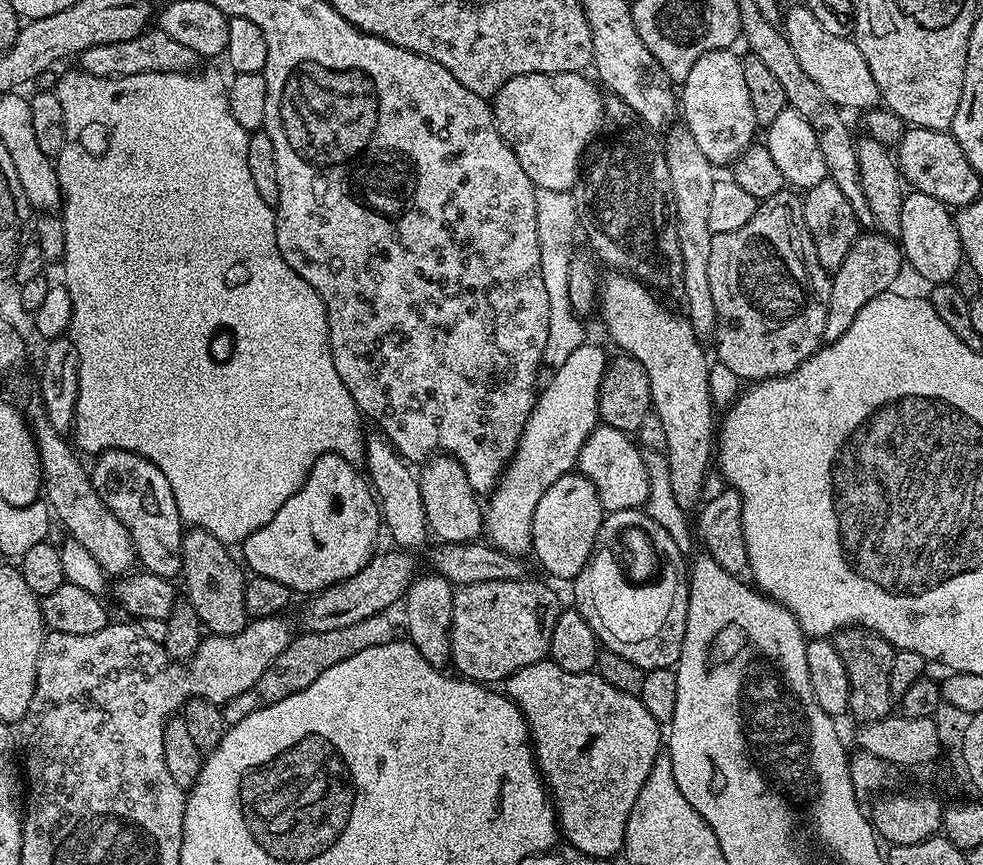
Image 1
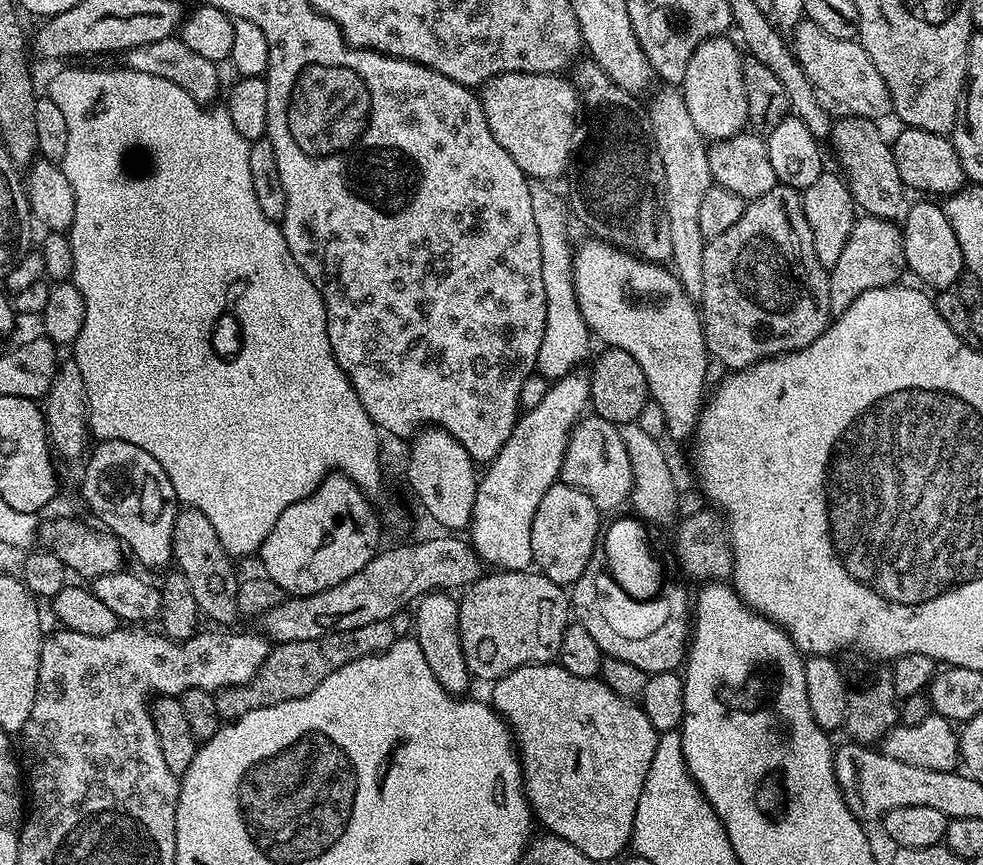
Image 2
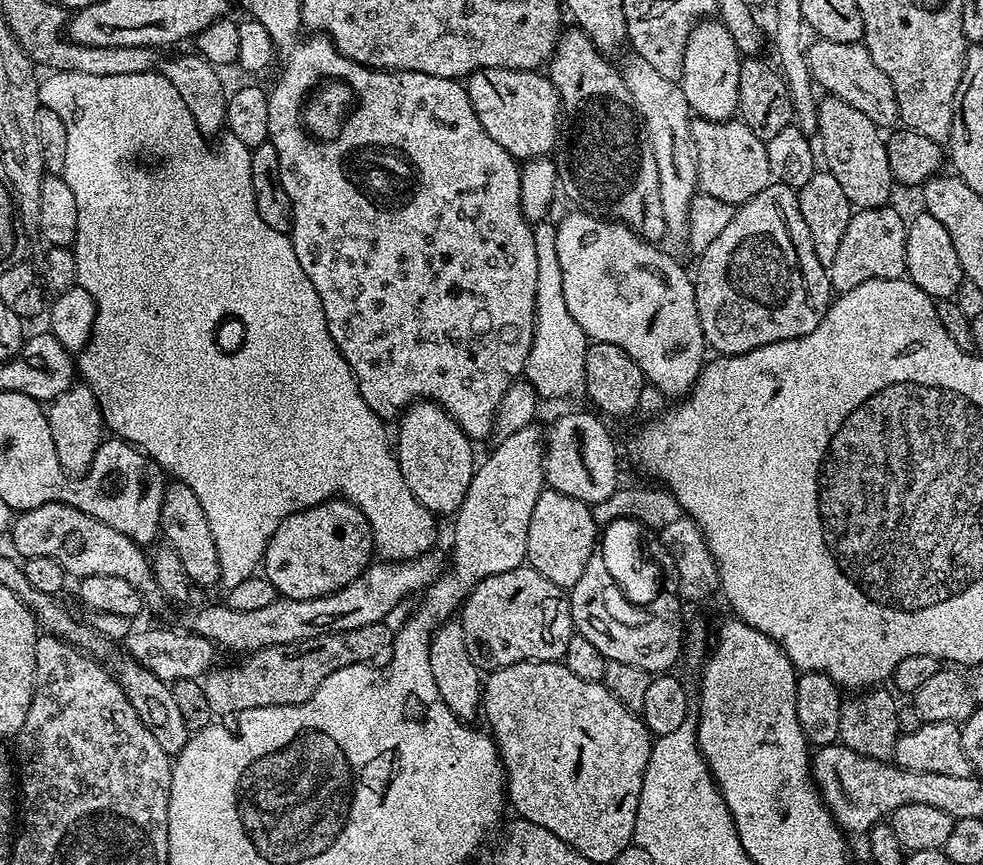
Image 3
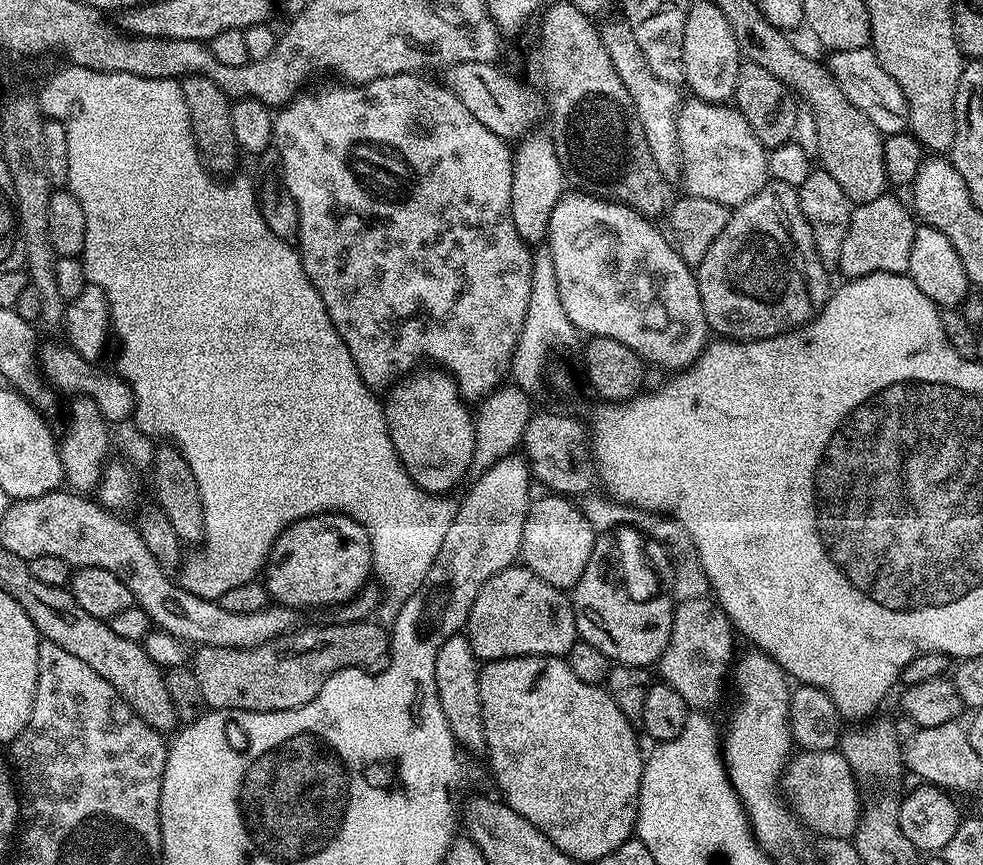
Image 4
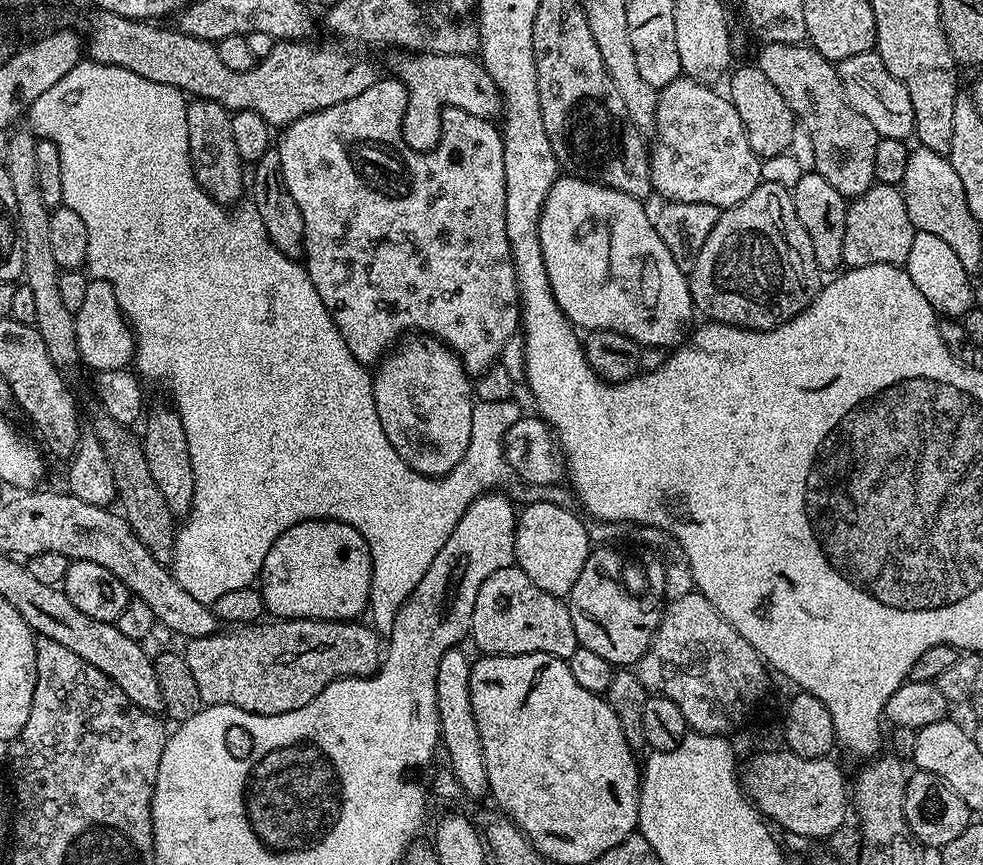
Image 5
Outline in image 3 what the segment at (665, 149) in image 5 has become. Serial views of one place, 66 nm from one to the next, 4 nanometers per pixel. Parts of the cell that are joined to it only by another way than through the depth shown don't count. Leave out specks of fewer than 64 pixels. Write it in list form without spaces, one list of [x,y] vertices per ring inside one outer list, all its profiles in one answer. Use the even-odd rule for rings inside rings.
[[[739,118],[731,120],[701,120],[692,121],[692,141],[696,151],[698,162],[698,188],[699,191],[710,194],[710,198],[722,198],[722,202],[733,206],[745,204],[754,194],[762,194],[768,184],[773,183],[772,171],[770,170],[770,158],[768,157],[768,145],[759,140]]]

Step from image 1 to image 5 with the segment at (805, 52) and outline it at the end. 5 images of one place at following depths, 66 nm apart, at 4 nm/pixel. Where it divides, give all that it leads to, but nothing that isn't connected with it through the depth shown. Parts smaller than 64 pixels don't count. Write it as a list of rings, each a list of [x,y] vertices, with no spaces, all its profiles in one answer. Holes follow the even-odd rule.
[[[874,50],[839,61],[838,71],[850,106],[854,106],[854,110],[858,110],[870,126],[874,126],[879,136],[907,141],[915,133],[914,106],[910,106],[910,94],[906,94],[906,86],[902,86],[902,82],[886,70],[882,58]]]

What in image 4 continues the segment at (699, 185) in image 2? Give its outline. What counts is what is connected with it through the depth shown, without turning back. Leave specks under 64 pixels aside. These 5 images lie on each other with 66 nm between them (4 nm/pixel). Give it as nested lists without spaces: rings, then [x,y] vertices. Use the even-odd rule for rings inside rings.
[[[623,18],[608,20],[599,25],[602,46],[606,46],[606,54],[610,54],[610,62],[614,62],[614,71],[622,78],[622,86],[626,86],[626,94],[630,94],[634,110],[642,122],[642,130],[646,134],[646,142],[650,146],[650,154],[654,154],[654,162],[665,181],[672,182],[680,175],[680,148],[676,145],[676,111],[681,106],[677,85],[662,82],[646,66],[646,58],[642,58],[642,50],[638,50],[638,42],[634,42],[634,32],[630,30],[628,21]]]

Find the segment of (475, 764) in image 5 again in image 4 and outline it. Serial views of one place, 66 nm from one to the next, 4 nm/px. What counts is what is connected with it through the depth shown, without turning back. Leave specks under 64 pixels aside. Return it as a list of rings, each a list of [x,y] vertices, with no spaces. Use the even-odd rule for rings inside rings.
[[[464,634],[451,636],[446,642],[442,642],[438,650],[438,658],[434,658],[434,686],[438,686],[438,702],[442,706],[442,714],[446,714],[446,722],[454,734],[457,745],[465,753],[483,753],[486,749],[486,730],[482,722],[482,698],[480,697],[480,669],[481,665],[477,661],[467,635]]]

